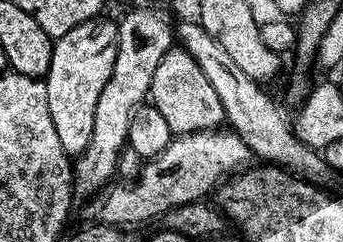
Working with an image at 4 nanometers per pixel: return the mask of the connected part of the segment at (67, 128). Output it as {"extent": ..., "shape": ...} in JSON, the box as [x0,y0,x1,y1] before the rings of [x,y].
{"extent":[44,17,118,156],"shape":[[[106,17],[84,20],[84,24],[76,24],[72,32],[53,39],[52,64],[44,79],[44,88],[48,92],[48,113],[52,116],[52,125],[56,127],[56,136],[64,152],[71,156],[81,154],[88,140],[92,140],[96,104],[116,64],[118,22]]]}

